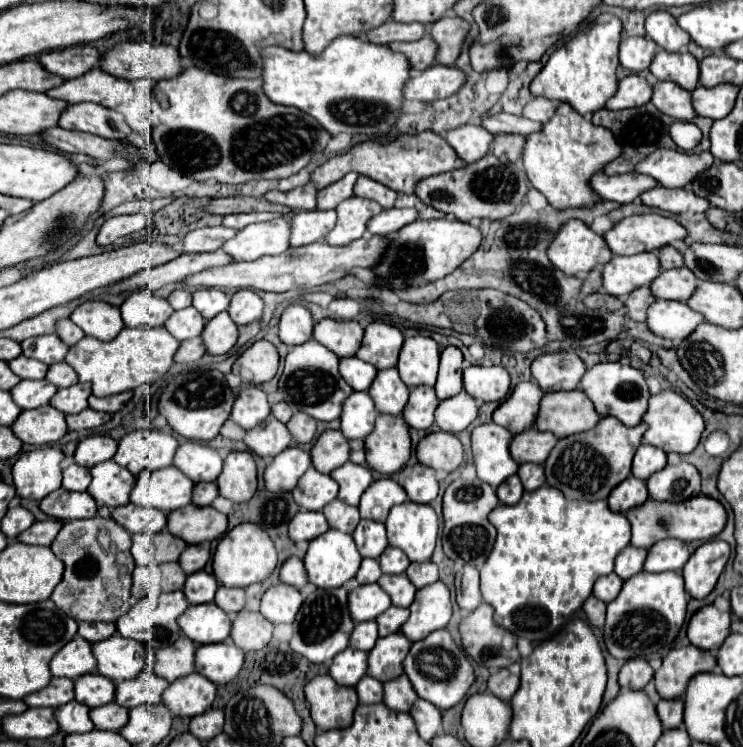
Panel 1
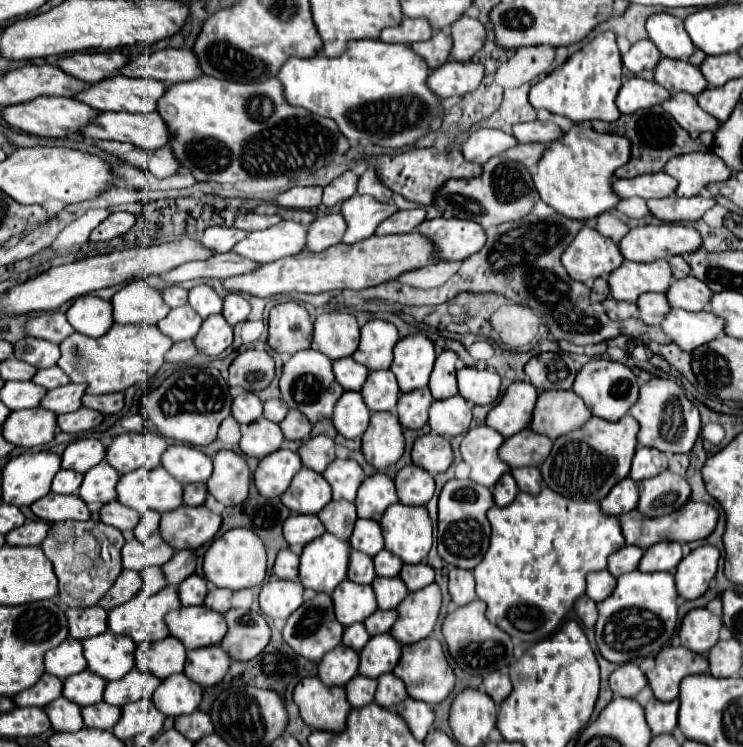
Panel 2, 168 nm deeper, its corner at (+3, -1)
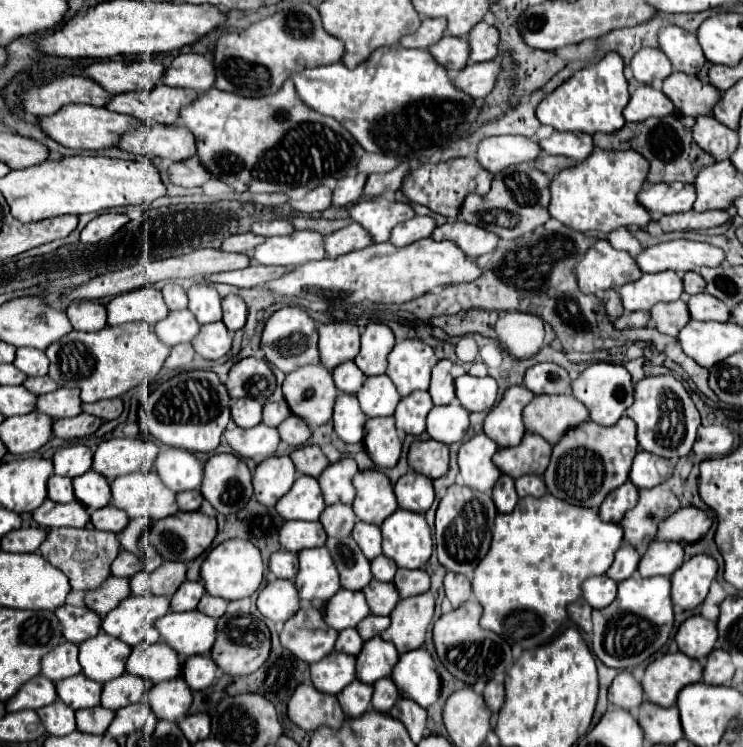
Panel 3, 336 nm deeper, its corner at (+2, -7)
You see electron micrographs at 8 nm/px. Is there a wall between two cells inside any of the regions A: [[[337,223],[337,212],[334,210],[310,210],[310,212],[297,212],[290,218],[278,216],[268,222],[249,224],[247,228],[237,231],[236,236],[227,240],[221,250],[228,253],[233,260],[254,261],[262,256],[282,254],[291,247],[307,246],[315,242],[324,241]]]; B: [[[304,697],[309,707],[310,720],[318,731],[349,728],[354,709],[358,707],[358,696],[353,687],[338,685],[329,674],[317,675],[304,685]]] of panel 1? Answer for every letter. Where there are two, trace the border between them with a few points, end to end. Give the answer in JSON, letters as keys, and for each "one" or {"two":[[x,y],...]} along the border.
{"A":{"two":[[290,218],[290,233],[290,247]]},"B":"one"}

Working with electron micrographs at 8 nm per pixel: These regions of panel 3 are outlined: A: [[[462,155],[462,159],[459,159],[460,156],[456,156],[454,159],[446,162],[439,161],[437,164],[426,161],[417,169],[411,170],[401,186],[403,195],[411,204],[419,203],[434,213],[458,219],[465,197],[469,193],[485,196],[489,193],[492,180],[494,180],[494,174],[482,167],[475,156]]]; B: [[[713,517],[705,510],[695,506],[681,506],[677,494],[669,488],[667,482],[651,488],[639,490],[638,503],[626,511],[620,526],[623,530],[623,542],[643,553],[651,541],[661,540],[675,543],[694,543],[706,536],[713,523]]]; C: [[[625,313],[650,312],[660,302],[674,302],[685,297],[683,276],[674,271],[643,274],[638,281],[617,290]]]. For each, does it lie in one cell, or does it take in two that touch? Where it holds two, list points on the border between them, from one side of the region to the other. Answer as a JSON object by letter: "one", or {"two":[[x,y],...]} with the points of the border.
{"A":"one","B":{"two":[[680,505],[657,525],[656,537]]},"C":"one"}

